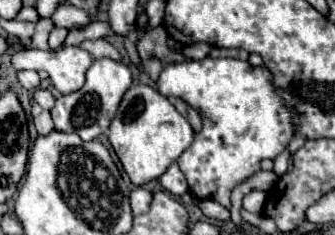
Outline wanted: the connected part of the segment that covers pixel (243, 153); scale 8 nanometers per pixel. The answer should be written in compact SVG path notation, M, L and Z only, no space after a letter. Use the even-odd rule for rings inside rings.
M211 57L167 65L159 75L159 93L165 97L181 97L195 111L199 111L203 129L195 133L193 145L181 153L177 163L187 177L189 191L197 199L213 199L225 209L231 209L231 191L259 171L259 161L275 159L279 153L283 153L297 131L297 125L293 121L297 111L289 111L289 107L281 103L281 95L277 95L277 87L273 87L273 73L265 65L253 67L241 59Z

